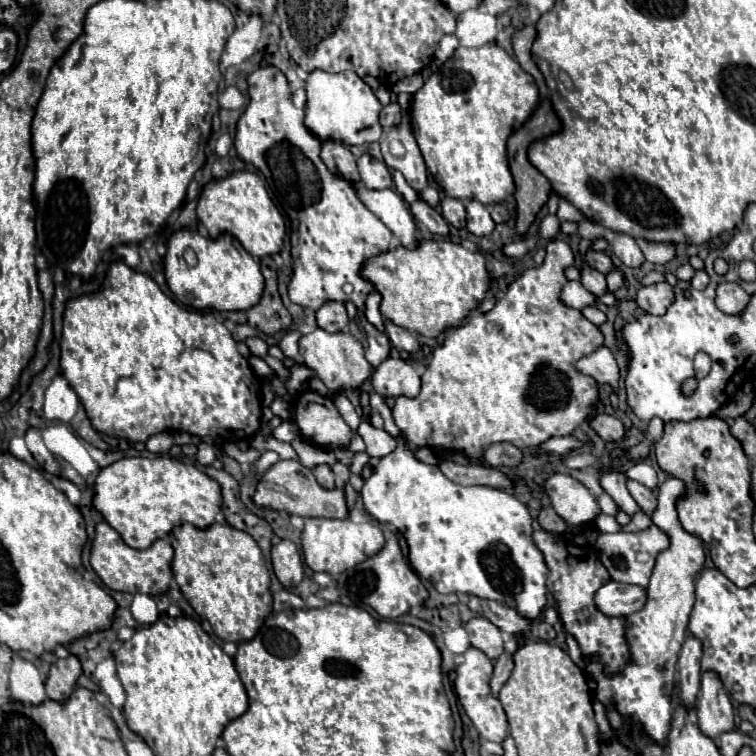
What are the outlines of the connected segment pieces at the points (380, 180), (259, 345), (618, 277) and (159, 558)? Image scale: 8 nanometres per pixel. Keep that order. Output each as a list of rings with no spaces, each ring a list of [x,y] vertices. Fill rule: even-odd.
[[[364,153],[358,159],[358,171],[360,171],[364,185],[370,189],[386,189],[392,185],[392,175],[388,167],[384,165],[384,161],[378,161],[368,153]]]
[[[248,337],[248,339],[246,339],[246,345],[250,347],[250,353],[254,353],[254,355],[258,355],[258,357],[267,355],[268,345],[266,345],[266,341],[260,337]]]
[[[612,269],[612,271],[606,275],[606,279],[608,279],[608,291],[610,291],[610,293],[616,293],[616,291],[620,289],[620,285],[624,283],[624,277],[622,277],[620,269]]]
[[[100,521],[96,525],[96,537],[90,549],[90,565],[96,571],[96,575],[104,581],[104,585],[114,591],[146,593],[146,595],[166,593],[172,581],[170,561],[172,561],[172,545],[168,539],[158,539],[148,549],[132,549],[120,539],[120,535],[106,521]]]

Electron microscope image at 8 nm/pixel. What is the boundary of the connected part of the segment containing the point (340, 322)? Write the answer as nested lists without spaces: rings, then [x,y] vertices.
[[[326,301],[318,311],[316,311],[316,321],[318,327],[322,327],[328,333],[338,333],[348,329],[348,315],[344,309],[344,303],[338,301]]]

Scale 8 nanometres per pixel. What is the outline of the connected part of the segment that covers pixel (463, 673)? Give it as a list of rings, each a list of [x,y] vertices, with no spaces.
[[[470,647],[464,653],[464,663],[460,663],[456,667],[454,689],[458,693],[458,699],[460,699],[466,715],[470,717],[474,727],[478,729],[480,737],[484,737],[488,741],[502,743],[504,737],[508,735],[508,719],[506,719],[506,713],[504,713],[504,707],[500,705],[500,701],[490,695],[490,685],[488,685],[490,675],[492,675],[492,661],[484,653],[480,653],[480,649]]]

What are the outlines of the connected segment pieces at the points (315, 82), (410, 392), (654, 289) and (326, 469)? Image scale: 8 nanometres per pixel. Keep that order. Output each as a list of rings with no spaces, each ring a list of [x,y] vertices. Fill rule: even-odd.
[[[312,71],[306,79],[306,119],[304,125],[320,139],[334,139],[348,147],[374,143],[382,135],[382,127],[378,123],[378,113],[382,109],[380,101],[372,93],[372,89],[354,73],[326,73]]]
[[[388,357],[372,373],[372,387],[382,397],[416,397],[420,391],[420,375],[404,359]]]
[[[666,281],[650,285],[650,287],[640,287],[636,295],[636,303],[640,305],[640,309],[652,315],[664,315],[672,299],[674,299],[672,287]]]
[[[318,465],[314,467],[314,475],[318,479],[318,483],[326,489],[332,489],[334,487],[334,473],[332,473],[332,467],[330,465]]]

